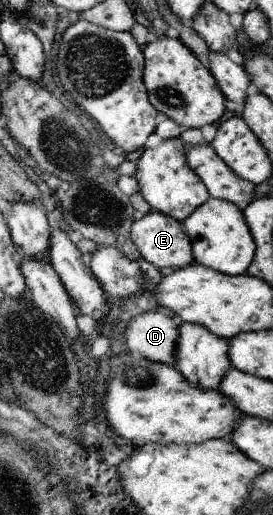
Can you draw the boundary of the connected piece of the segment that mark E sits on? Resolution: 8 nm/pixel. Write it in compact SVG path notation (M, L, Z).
M152 210L141 219L136 219L131 226L131 237L141 256L157 269L175 270L194 262L192 245L183 224L164 213Z

